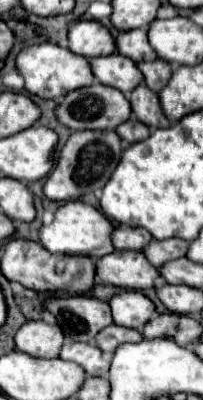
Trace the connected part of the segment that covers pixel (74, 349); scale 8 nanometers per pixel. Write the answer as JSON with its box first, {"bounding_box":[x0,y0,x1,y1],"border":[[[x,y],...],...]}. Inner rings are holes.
{"bounding_box":[60,342,110,378],"border":[[[66,342],[62,346],[60,358],[76,362],[78,366],[82,366],[86,370],[88,376],[100,376],[100,378],[108,378],[108,370],[110,370],[110,360],[108,356],[104,358],[104,354],[100,354],[100,350],[96,350],[94,344],[84,344],[84,342]]]}

